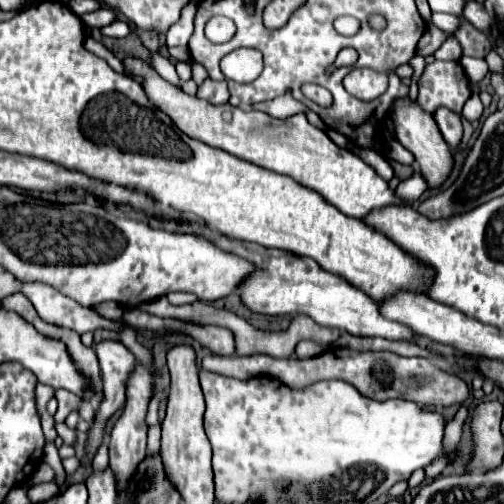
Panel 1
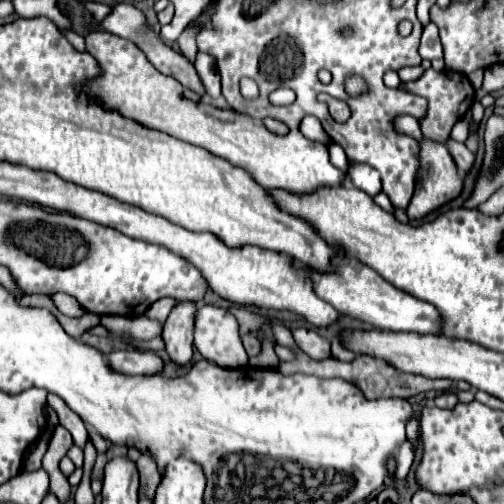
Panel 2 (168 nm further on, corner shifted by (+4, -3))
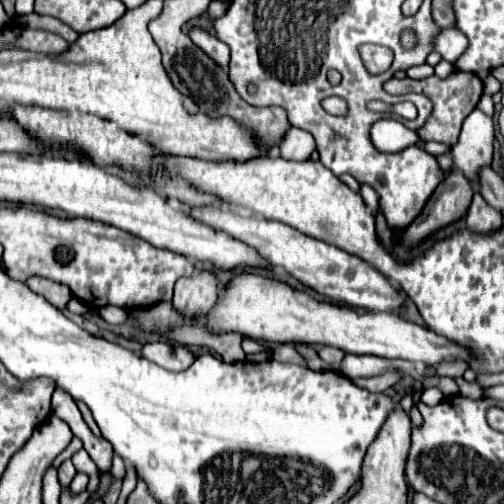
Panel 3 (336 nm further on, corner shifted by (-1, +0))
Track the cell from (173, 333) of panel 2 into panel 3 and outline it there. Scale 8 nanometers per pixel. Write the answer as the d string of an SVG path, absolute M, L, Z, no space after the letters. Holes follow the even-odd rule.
M197 271L191 277L181 277L175 285L173 305L185 315L207 313L217 297L219 279L215 271Z

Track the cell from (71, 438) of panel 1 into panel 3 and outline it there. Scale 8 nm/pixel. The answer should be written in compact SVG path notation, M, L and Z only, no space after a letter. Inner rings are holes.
M81 449L81 451L77 451L75 455L73 455L73 465L75 465L75 469L77 471L81 471L81 473L87 473L89 475L89 483L87 486L87 491L90 494L95 494L98 490L99 486L99 469L97 469L97 465L93 463L93 459Z

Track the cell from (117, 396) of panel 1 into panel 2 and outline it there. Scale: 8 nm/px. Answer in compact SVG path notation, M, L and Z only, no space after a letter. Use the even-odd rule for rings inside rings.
M114 350L106 356L106 360L114 372L120 372L124 376L156 374L164 366L164 362L148 350Z

